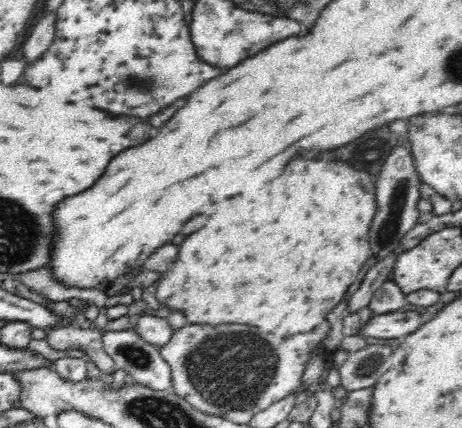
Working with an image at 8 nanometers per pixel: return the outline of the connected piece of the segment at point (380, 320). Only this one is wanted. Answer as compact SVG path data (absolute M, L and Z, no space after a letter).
M397 311L373 316L359 334L365 338L402 340L422 328L424 322L423 314L418 311Z

